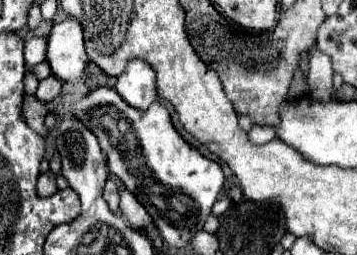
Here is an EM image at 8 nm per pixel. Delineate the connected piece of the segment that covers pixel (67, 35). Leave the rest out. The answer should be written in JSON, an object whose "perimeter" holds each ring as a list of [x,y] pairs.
{"perimeter":[[[66,18],[64,22],[54,24],[48,38],[46,60],[56,78],[70,84],[82,80],[88,56],[84,50],[82,26],[76,18]]]}

